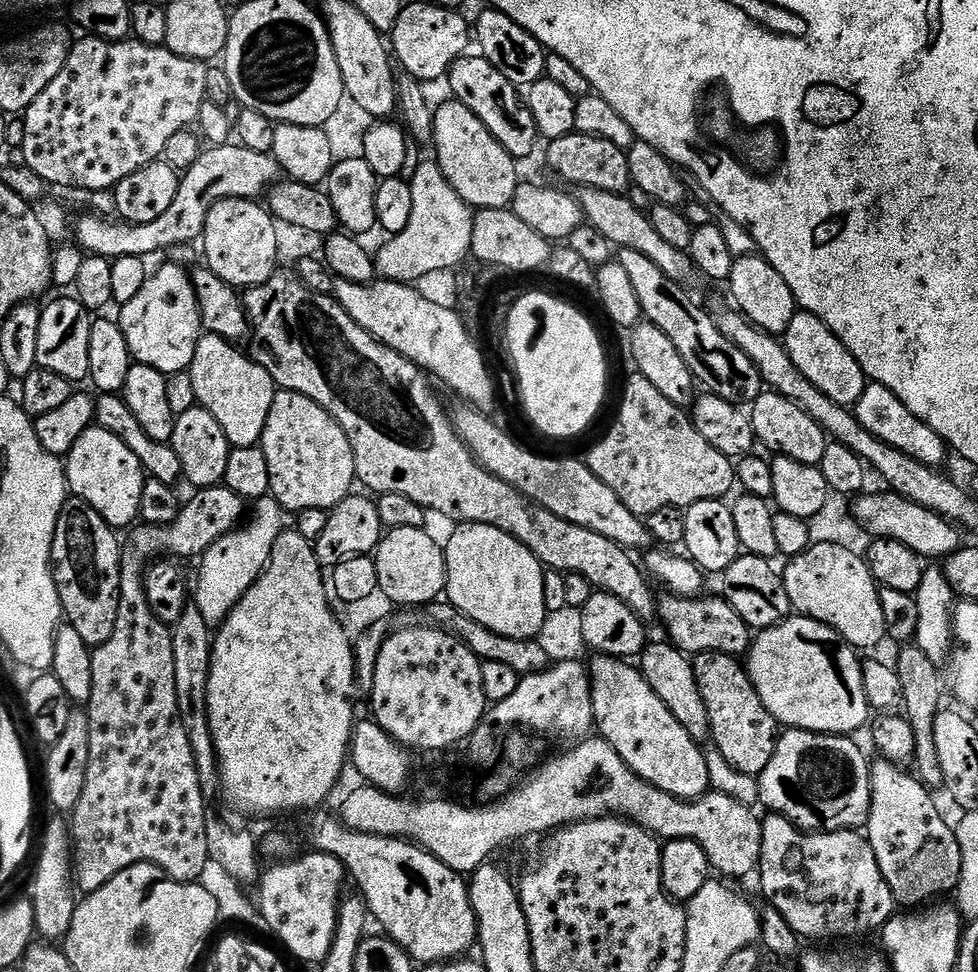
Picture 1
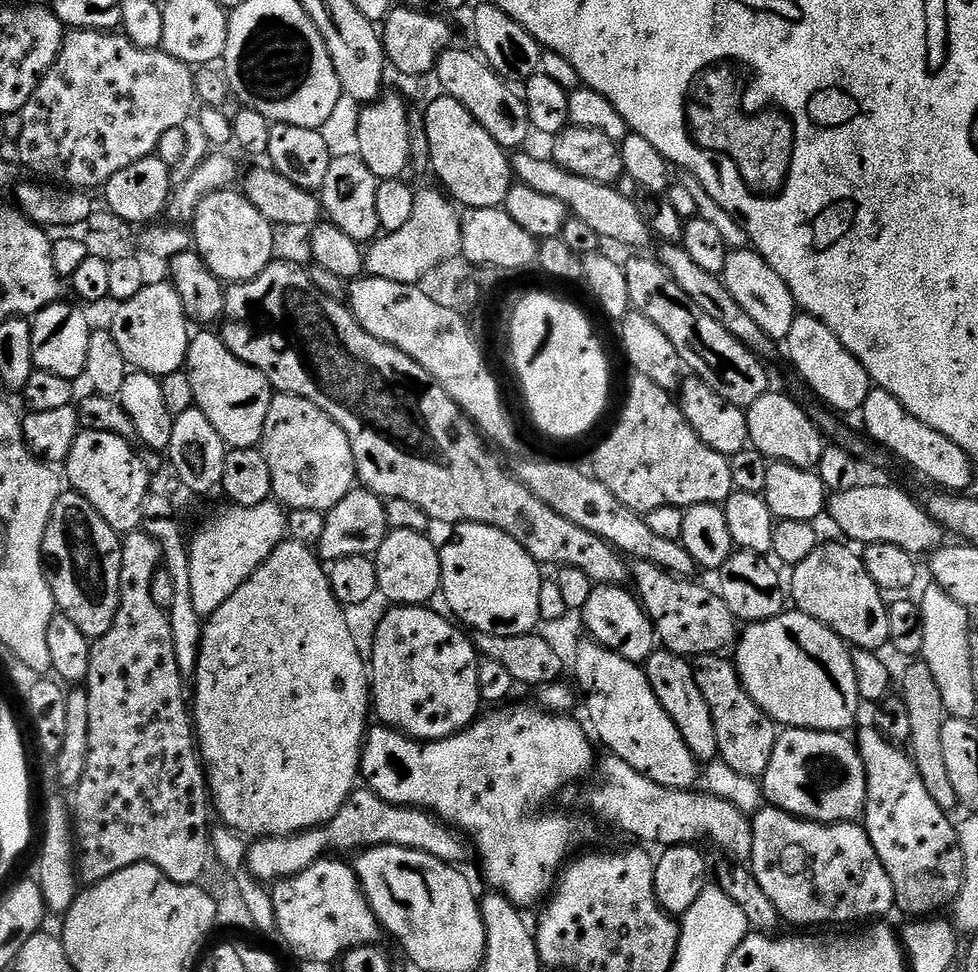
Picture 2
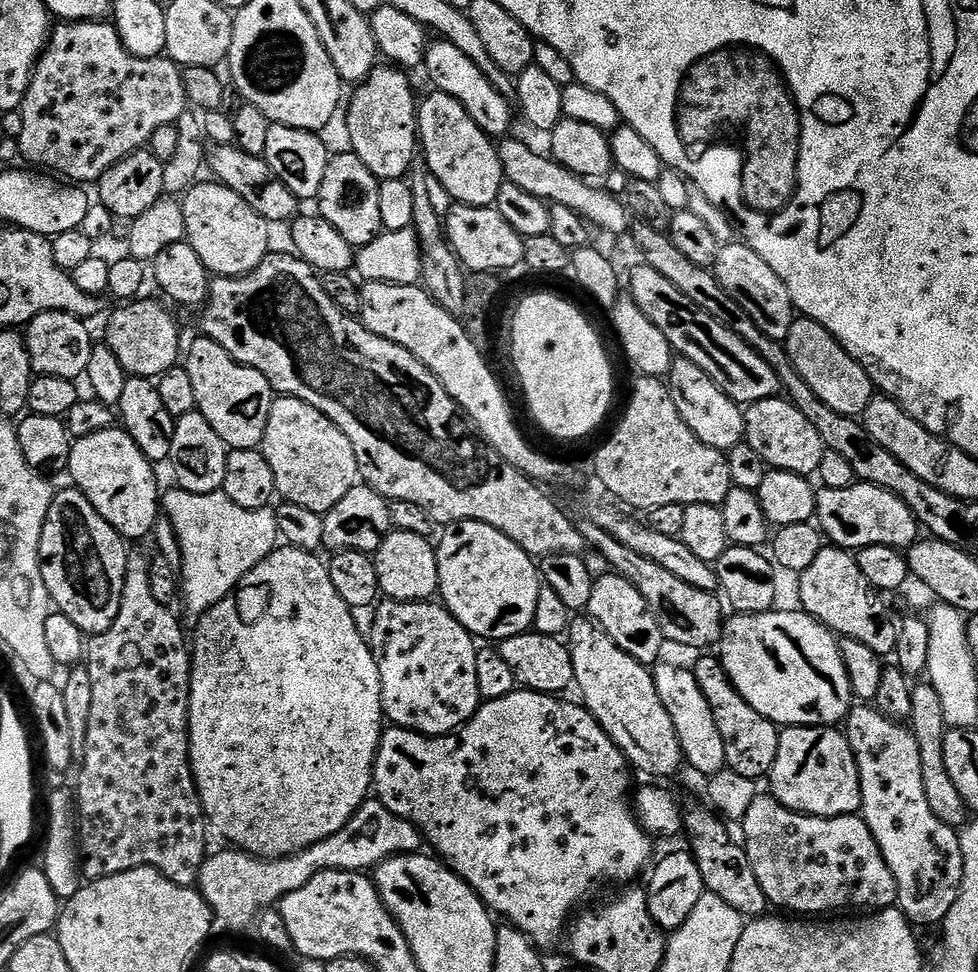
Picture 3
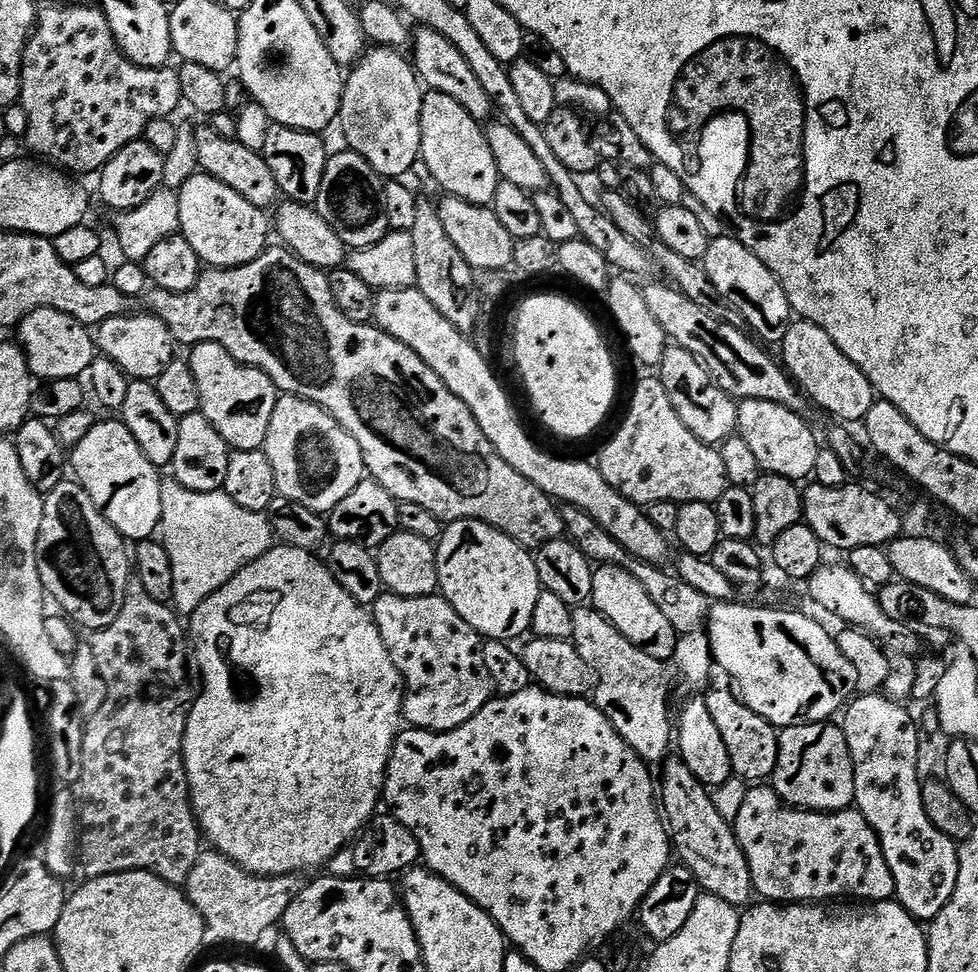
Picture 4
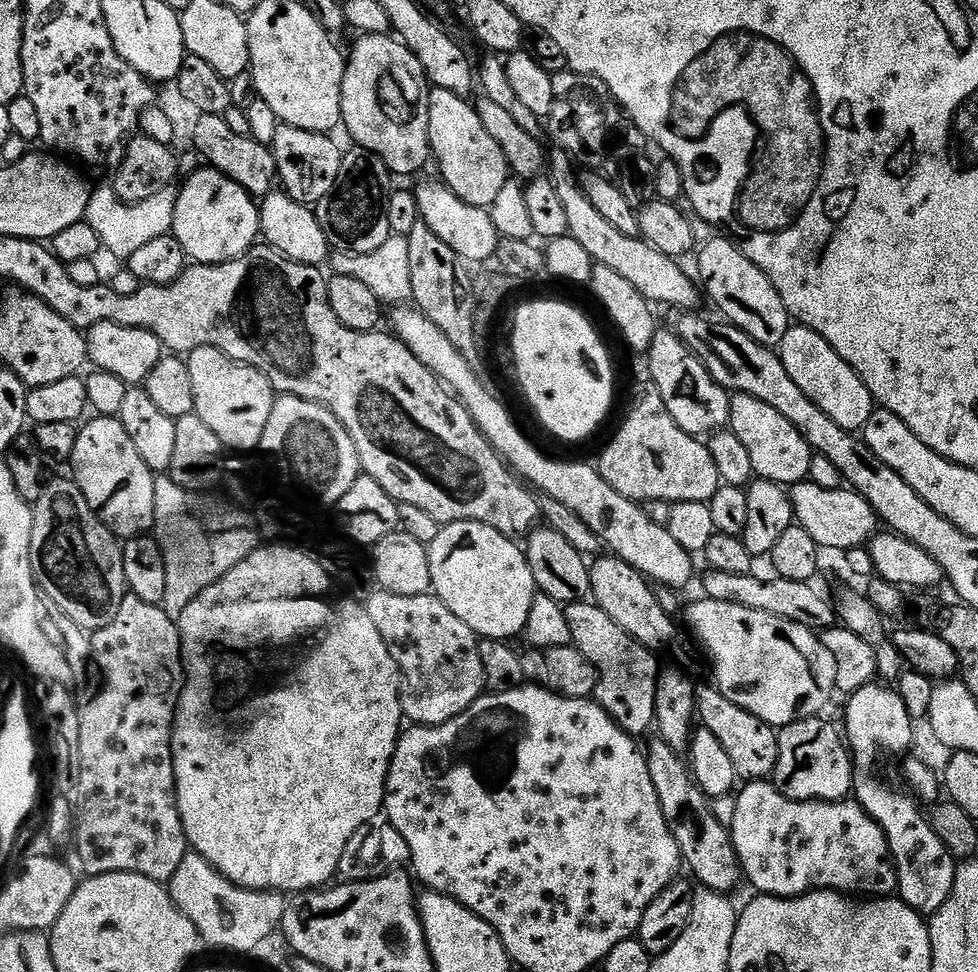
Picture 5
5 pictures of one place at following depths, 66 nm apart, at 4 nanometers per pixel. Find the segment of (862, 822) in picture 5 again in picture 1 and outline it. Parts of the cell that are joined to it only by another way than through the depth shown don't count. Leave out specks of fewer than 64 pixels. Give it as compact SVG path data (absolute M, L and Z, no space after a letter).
M768 814L762 820L762 854L760 855L760 866L758 877L760 876L760 888L764 891L764 900L773 904L790 922L790 930L794 930L796 935L808 940L848 940L851 936L864 936L867 932L879 933L886 921L897 911L898 905L895 898L890 894L890 886L886 886L886 878L882 878L882 870L878 866L878 858L874 850L869 846L867 839L859 831L855 832L806 832L803 833L795 824L791 824L785 816Z

